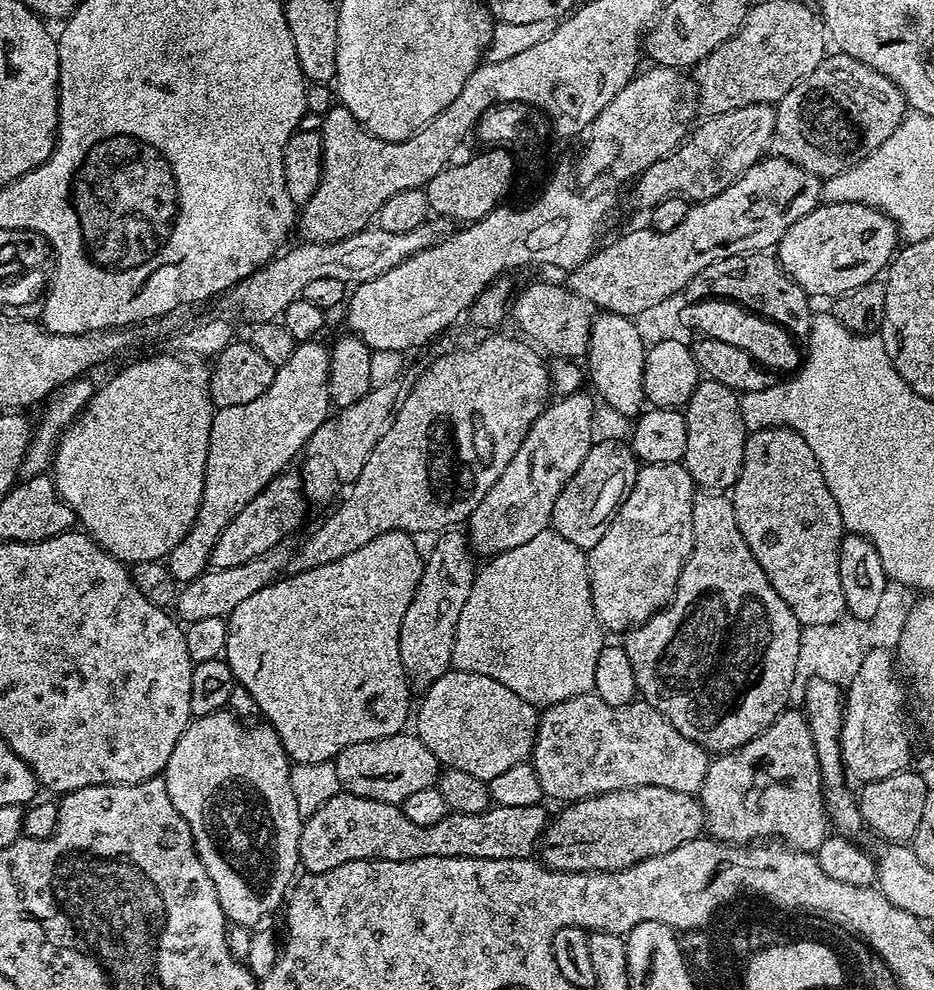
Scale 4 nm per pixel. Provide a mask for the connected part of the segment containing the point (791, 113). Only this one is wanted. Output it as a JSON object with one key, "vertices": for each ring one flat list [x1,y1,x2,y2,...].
{"vertices":[[837,51,835,55,825,55,818,70,798,82,798,86,791,88,775,105,776,125,770,145,775,155,786,158,802,166,802,170,821,178,842,174,874,154,874,150,878,150,878,146,882,146,882,142,886,142,886,138,890,138,894,130,898,130,906,115,904,95,894,82,890,82,890,78,850,58,845,52]]}

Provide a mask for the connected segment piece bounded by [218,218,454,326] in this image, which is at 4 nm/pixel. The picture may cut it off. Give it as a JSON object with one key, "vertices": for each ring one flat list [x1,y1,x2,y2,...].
{"vertices":[[429,218,426,222,422,222,422,226,406,230,403,234,390,234,390,230,369,226,363,232,329,244,300,242,297,248,289,247,281,251,264,267,237,282,219,297,218,303,222,311,229,312,224,314,233,321,245,320,248,326,271,324,283,317,290,302,303,297,310,282,318,282,318,278,338,278,338,282,342,282,345,286,365,284,386,274,386,270,394,270,394,266,406,262,414,254,433,248,439,240,449,235,453,228,453,221,447,218]]}

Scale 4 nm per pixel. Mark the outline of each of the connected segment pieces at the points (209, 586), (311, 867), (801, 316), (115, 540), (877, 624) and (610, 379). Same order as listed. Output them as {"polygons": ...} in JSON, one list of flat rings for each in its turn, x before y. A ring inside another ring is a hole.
{"polygons":[[[281,546,266,550,266,554,256,556,242,566,206,570,196,580,187,581,177,591,174,605,175,615,184,622,196,621,202,618,218,618,219,616,227,618,240,603,246,602,246,598,250,598,250,594,258,594,258,590,262,590,276,580,281,579,292,554,293,549,291,547]],[[342,790,303,821,300,864,305,873,311,874,359,860,417,860,431,856,527,860,537,851,550,819,542,809,540,804,493,806,482,814,450,814,434,826,414,826,403,807]],[[767,251,747,252,741,256,722,258,706,266,706,270,694,274,682,296,688,302,713,298,732,301,780,324,796,338,806,338,812,333,813,301,808,293,802,290,802,286,798,286,798,282,794,282,785,274,779,259]],[[179,355,176,356,152,356,149,360,136,360,133,364,122,369,113,380,106,381,104,385,101,383,92,396,92,401,87,404,79,417,64,429,56,445,50,469,51,475,56,481,56,488,60,491,60,497,76,513,79,527,87,532,96,543,102,545,111,556,124,561,129,566,151,560,163,561,167,558,192,529,192,523,196,520,202,502,206,460,210,450,210,426,214,415,212,395,208,392,209,369,200,365,203,363,193,362,191,359,181,358]],[[889,580,882,590,877,613,868,620,845,618,830,626,803,627,799,636,796,673,805,679,820,679,847,684,858,672,862,660,876,648,895,649,905,628,906,618,914,603,914,590,905,583]],[[613,312,597,315,592,324,588,343,586,372,590,384,600,391,600,396,620,416,639,417,646,404,644,394,645,337,640,334,635,319]]]}

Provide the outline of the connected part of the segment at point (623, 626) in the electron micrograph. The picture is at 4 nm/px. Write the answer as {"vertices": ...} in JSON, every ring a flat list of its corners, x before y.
{"vertices":[[683,463,644,464,637,471,634,486,608,523,606,534,602,534,602,542,598,542,598,546,587,553,594,610,609,633,627,633,647,622,660,609,668,607,669,600,676,592,684,563,692,552,693,499,694,485]]}

